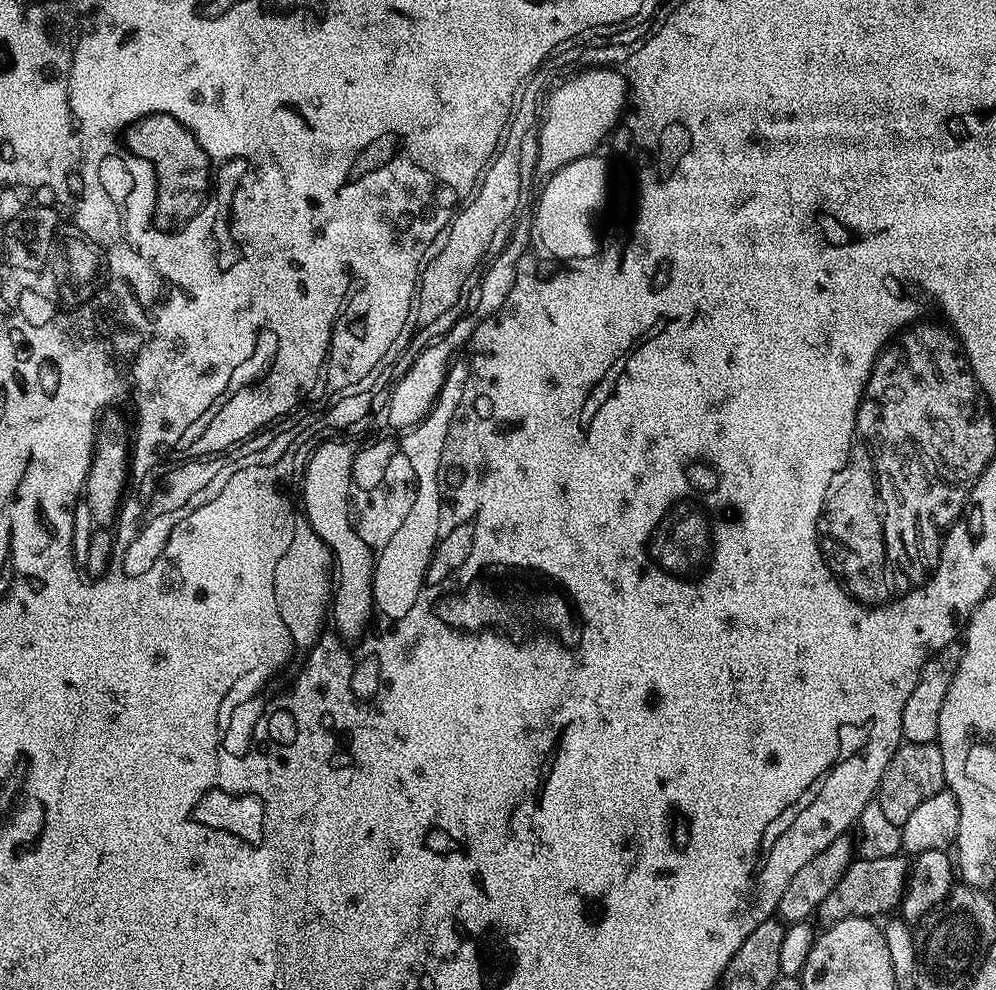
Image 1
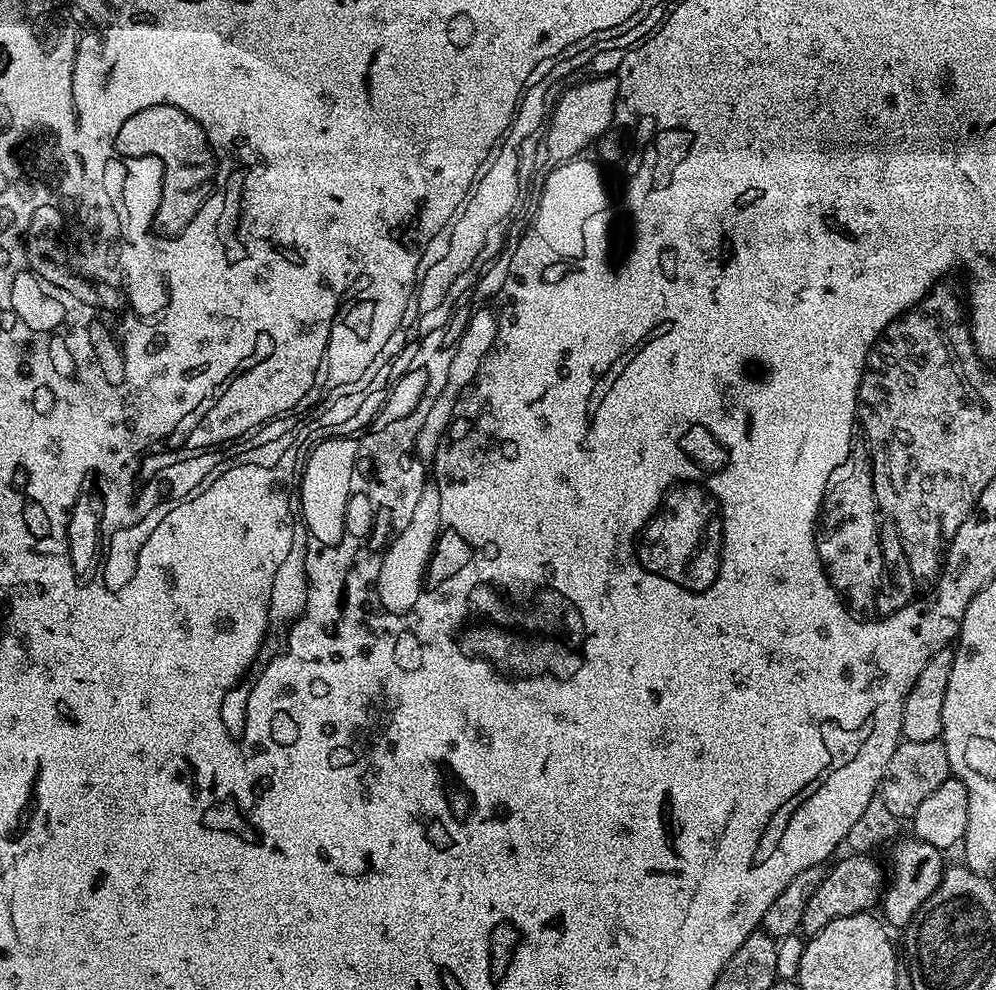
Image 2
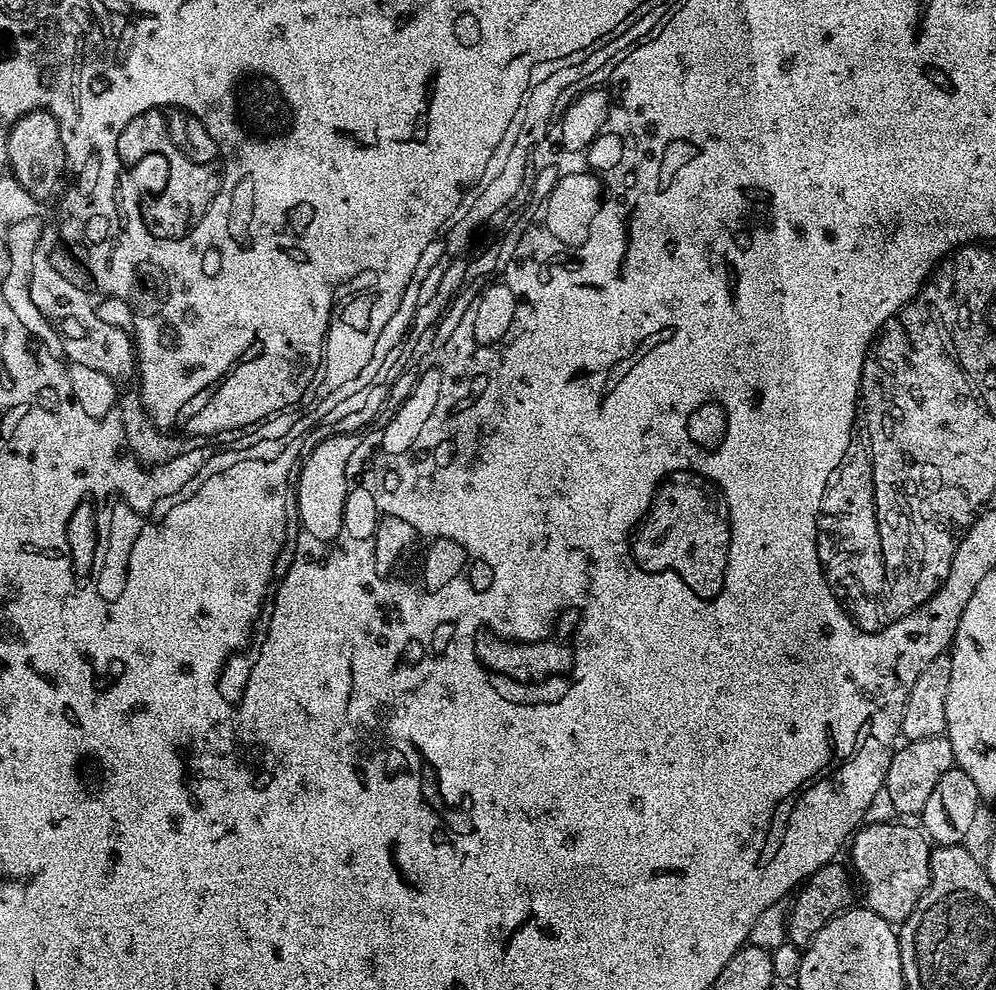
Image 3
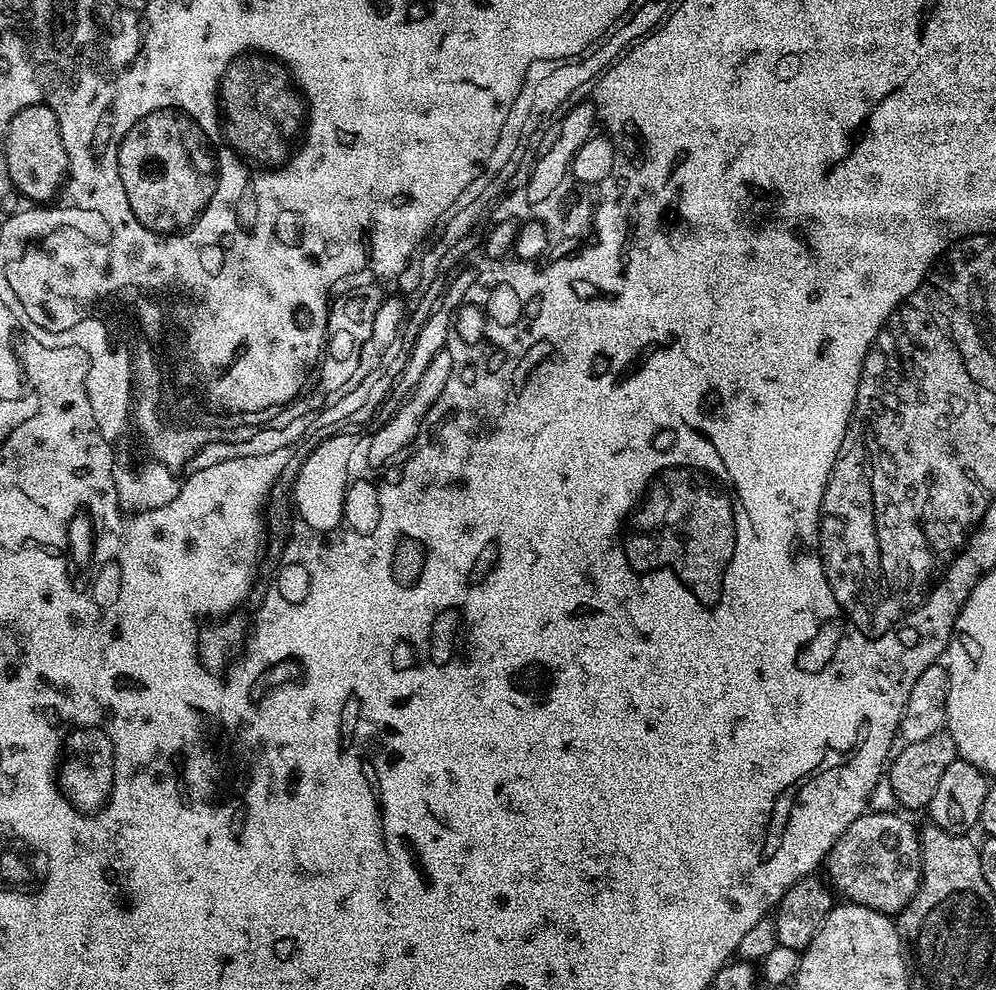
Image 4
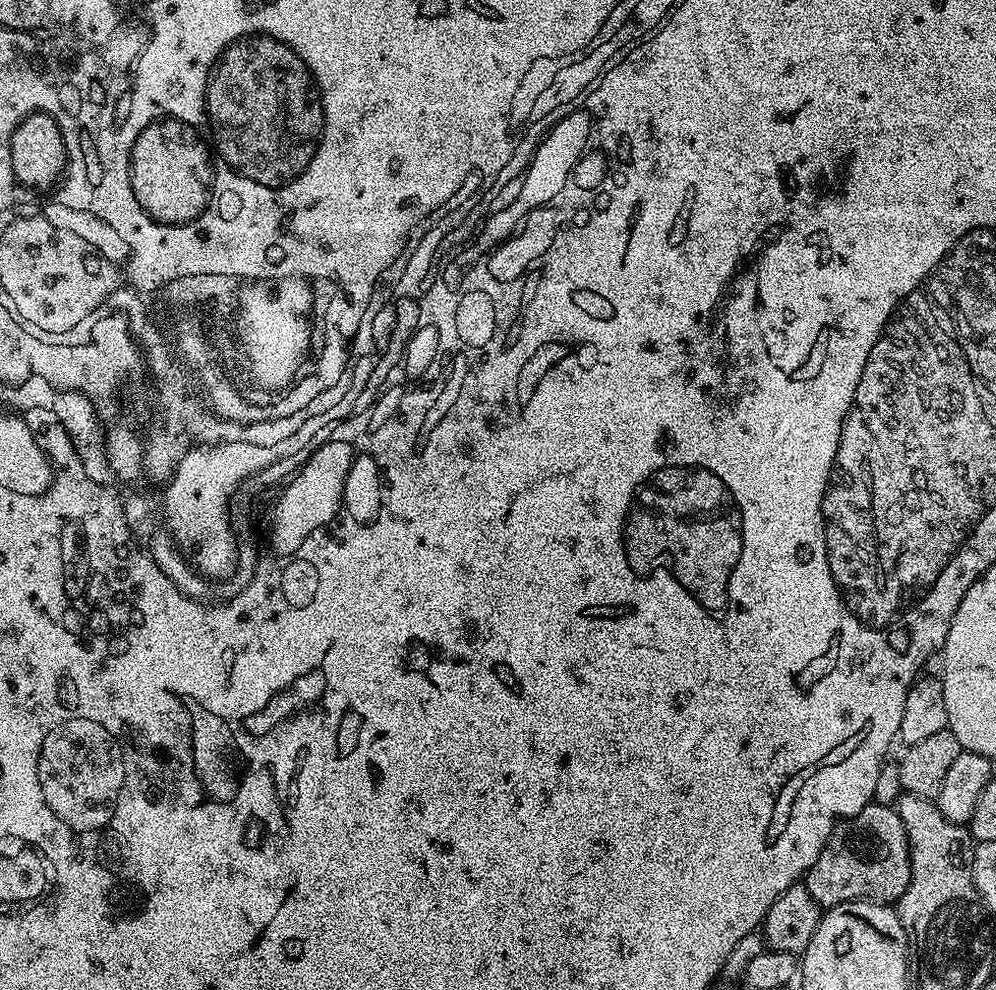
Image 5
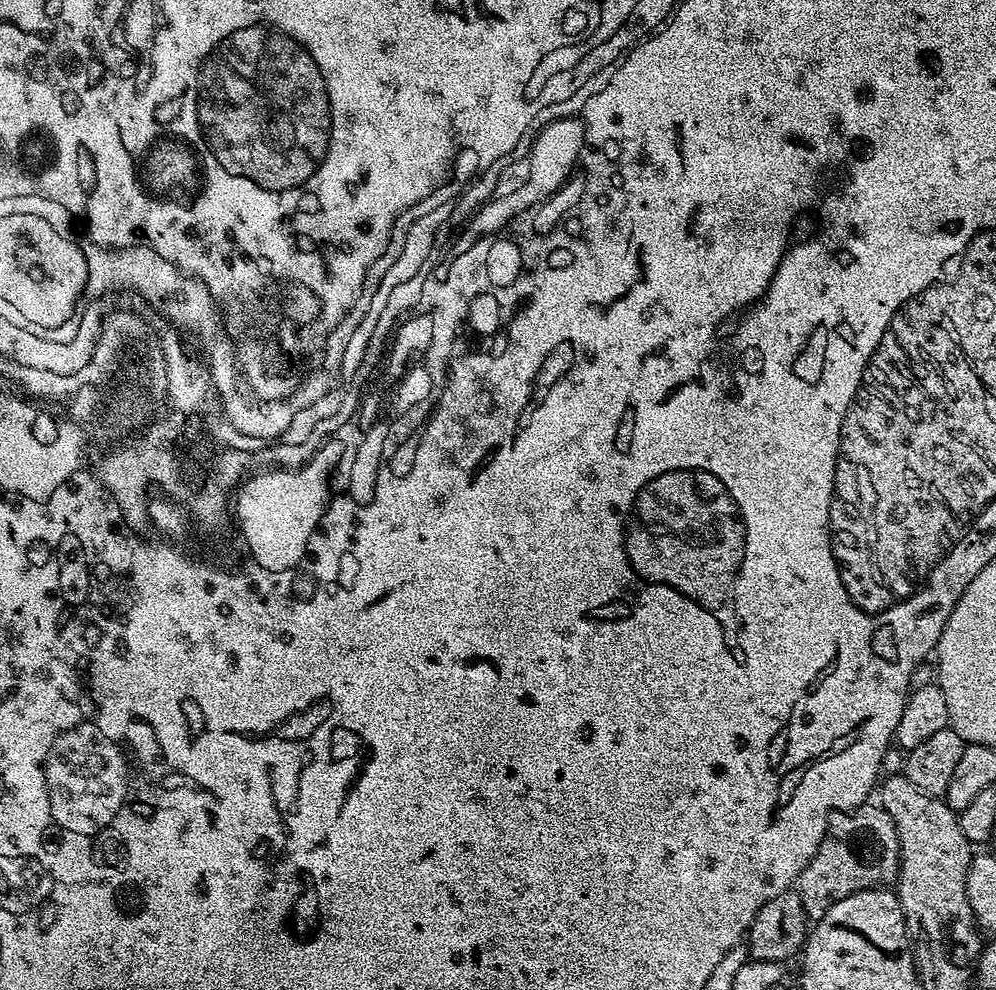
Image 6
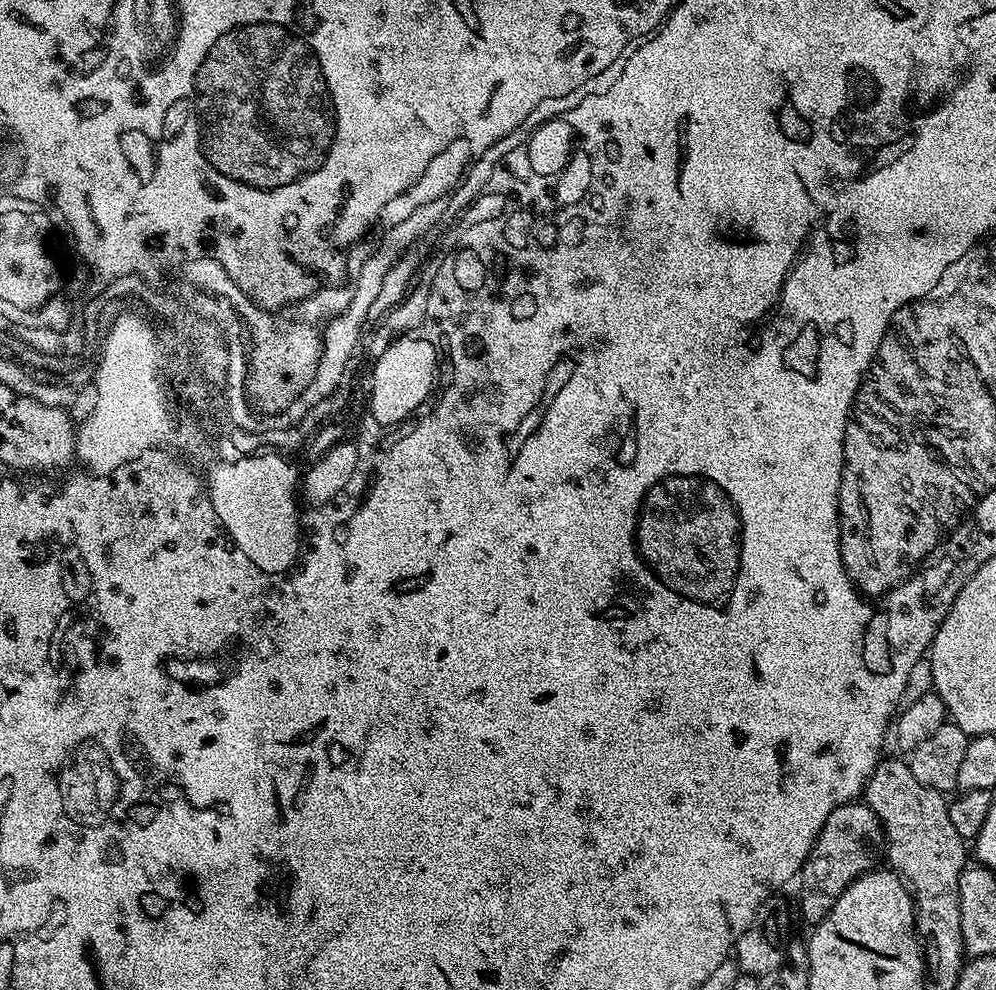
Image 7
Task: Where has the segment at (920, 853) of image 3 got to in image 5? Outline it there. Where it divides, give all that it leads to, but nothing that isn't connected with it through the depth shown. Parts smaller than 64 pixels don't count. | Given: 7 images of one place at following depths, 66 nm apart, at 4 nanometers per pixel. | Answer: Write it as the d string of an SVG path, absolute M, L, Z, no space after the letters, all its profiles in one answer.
M870 803L856 816L839 821L832 828L826 846L822 846L822 854L818 854L818 862L810 866L806 877L806 886L810 890L810 898L819 904L821 909L837 908L847 900L869 900L872 904L895 905L896 901L906 894L906 886L910 886L910 858L912 848L906 838L906 826L902 826L902 818L891 804Z

